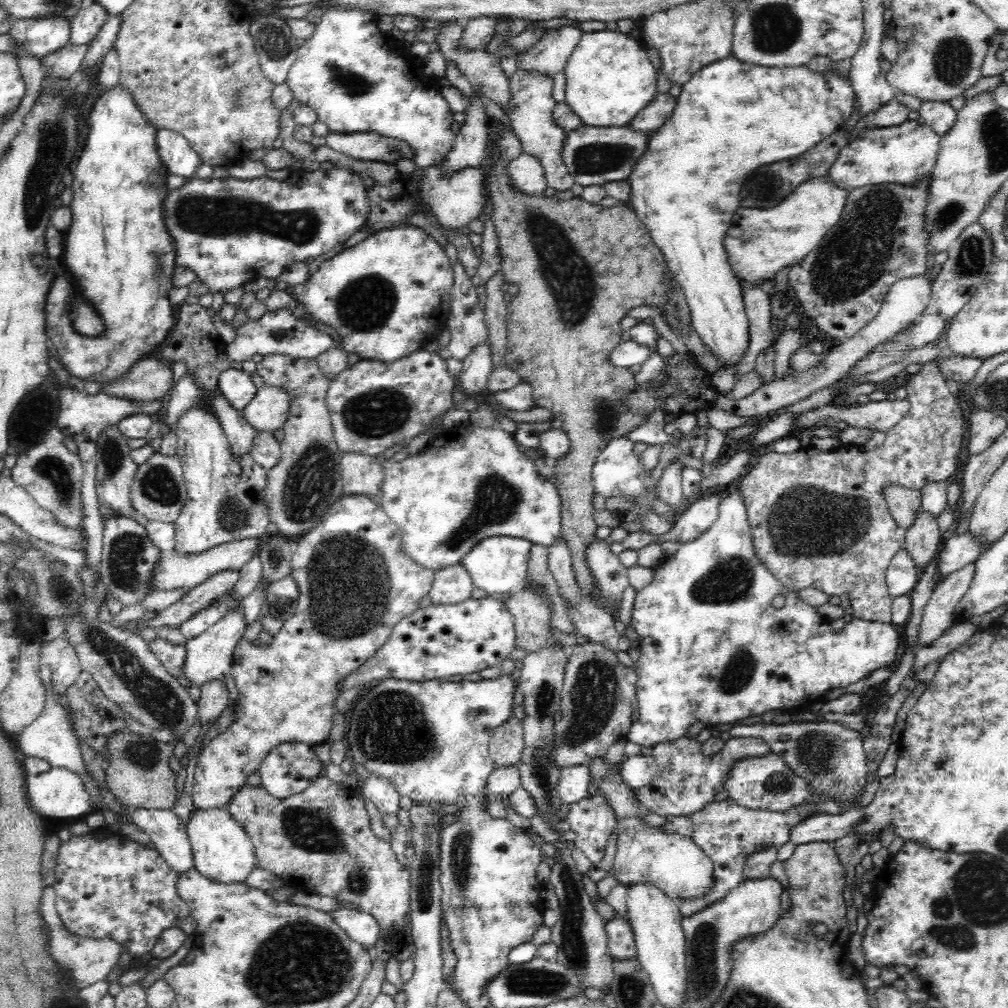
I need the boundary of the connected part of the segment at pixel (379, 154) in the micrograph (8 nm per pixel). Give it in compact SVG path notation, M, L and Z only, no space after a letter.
M370 131L352 134L329 132L325 139L332 150L354 160L377 160L392 165L400 156L412 159L412 149L408 143Z

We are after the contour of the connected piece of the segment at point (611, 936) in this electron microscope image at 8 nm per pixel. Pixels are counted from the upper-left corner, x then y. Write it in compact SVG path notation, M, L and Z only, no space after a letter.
M616 916L614 920L610 920L605 925L608 932L608 951L613 959L635 959L637 957L637 949L633 928L627 920Z

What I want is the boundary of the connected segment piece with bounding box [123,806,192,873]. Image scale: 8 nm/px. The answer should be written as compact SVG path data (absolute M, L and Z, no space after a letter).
M123 806L123 808L125 810L127 810L127 814L130 816L131 821L134 826L138 827L140 830L142 830L142 832L146 832L146 834L148 834L148 836L150 836L150 841L154 842L154 846L155 849L160 853L160 856L164 857L164 860L174 869L174 871L176 871L176 873L182 873L182 872L186 872L186 870L188 870L188 868L192 868L192 851L190 850L190 841L188 840L188 835L187 835L187 826L184 825L182 823L182 821L180 821L178 819L178 816L174 813L174 809L145 809L145 808L127 808L127 806Z

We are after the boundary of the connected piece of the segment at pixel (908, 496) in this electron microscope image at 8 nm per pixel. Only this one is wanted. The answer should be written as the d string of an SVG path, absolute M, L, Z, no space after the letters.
M888 484L882 486L882 497L898 526L907 530L921 508L920 491L899 484Z

